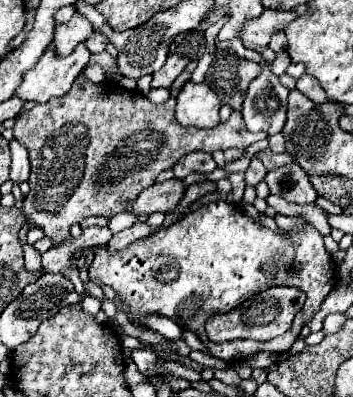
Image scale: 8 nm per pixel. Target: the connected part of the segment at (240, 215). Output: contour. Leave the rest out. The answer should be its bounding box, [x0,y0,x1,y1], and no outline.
[89,201,337,361]

